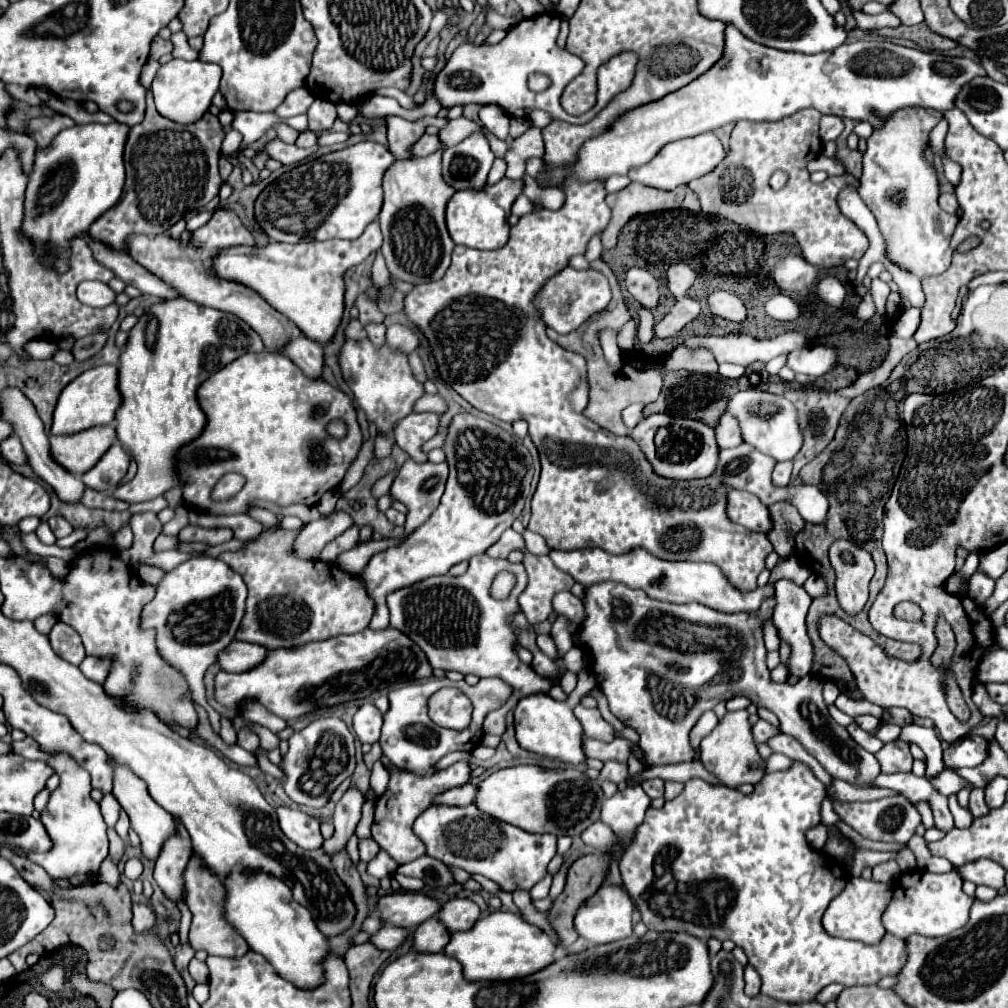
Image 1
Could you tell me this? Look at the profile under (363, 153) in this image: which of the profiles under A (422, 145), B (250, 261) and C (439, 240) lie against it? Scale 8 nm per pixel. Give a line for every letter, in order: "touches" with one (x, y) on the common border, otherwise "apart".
A: apart
B: touches (324, 240)
C: touches (382, 187)

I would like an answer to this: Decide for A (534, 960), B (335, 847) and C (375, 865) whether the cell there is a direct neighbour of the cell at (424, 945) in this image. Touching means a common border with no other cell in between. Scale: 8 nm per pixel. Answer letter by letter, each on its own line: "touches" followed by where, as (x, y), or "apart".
A: touches (447, 943)
B: apart
C: apart

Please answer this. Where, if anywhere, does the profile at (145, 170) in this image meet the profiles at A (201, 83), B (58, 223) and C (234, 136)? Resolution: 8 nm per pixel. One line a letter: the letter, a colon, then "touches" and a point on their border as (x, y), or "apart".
A: touches (170, 118)
B: touches (124, 181)
C: touches (221, 143)

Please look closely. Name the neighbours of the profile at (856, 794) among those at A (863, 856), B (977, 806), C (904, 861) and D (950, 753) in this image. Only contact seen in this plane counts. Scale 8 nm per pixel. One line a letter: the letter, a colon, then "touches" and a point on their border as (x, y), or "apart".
A: apart
B: apart
C: apart
D: apart

